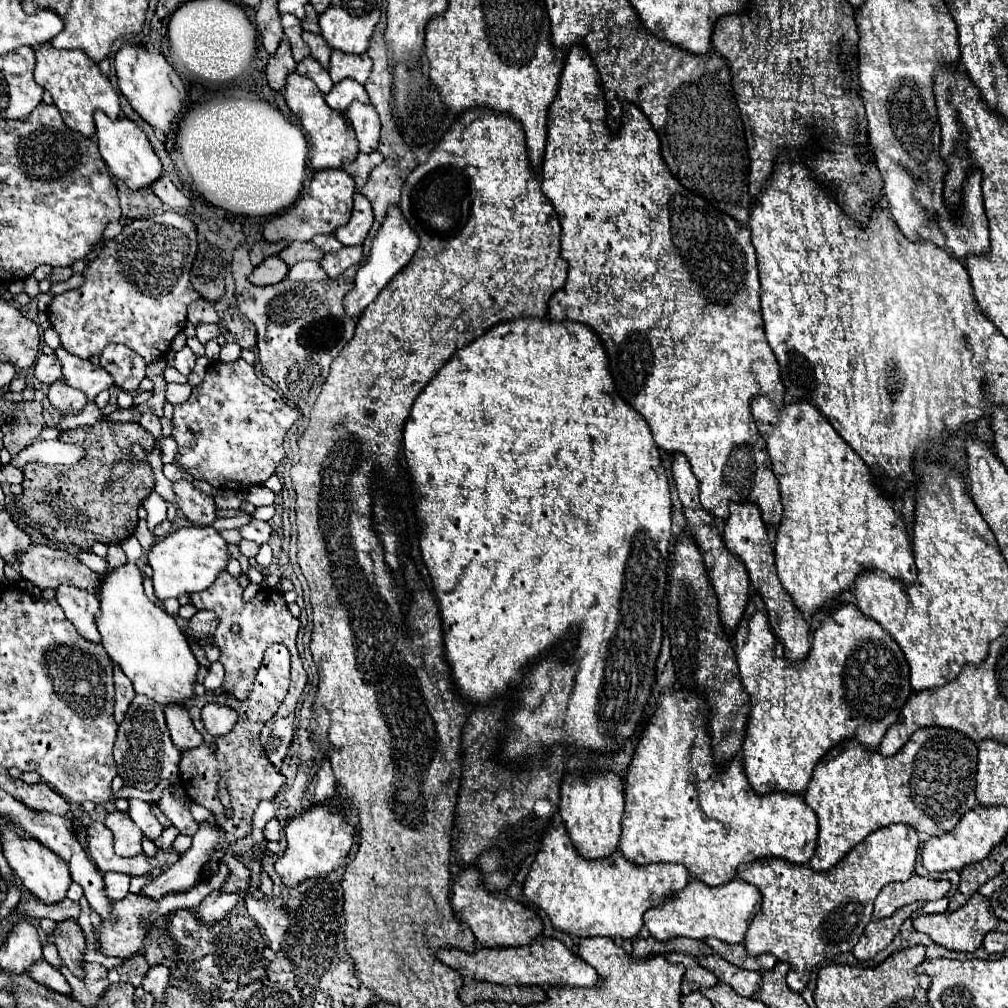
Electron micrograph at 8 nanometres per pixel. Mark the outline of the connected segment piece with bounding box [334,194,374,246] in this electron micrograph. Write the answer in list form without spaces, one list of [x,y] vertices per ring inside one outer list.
[[[356,194],[350,222],[346,226],[338,228],[334,234],[344,246],[356,246],[356,244],[364,242],[368,230],[372,228],[372,222],[374,222],[374,214],[370,210],[370,202],[366,202],[366,198],[362,198],[362,194]]]

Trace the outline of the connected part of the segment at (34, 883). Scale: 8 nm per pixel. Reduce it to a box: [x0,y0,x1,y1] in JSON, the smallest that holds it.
[2,830,72,904]

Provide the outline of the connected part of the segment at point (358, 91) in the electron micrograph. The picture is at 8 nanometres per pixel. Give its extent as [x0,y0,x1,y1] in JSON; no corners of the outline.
[326,78,368,112]

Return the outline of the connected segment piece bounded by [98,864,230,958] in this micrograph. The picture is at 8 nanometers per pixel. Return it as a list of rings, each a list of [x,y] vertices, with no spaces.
[[[220,864],[220,870],[216,874],[212,874],[208,880],[200,882],[198,886],[194,886],[190,892],[184,892],[184,894],[170,894],[170,896],[164,896],[162,900],[152,900],[148,896],[142,896],[142,894],[128,894],[126,898],[114,902],[114,914],[118,918],[118,922],[102,922],[102,928],[100,928],[100,934],[98,934],[98,942],[102,946],[102,952],[106,956],[118,956],[118,958],[130,958],[134,954],[142,954],[144,952],[144,940],[148,936],[150,930],[146,928],[152,928],[156,924],[156,920],[160,916],[166,916],[168,912],[172,910],[178,910],[178,908],[196,908],[202,898],[206,898],[208,894],[212,894],[214,890],[220,890],[222,884],[228,880],[230,876],[230,870],[226,864]]]

